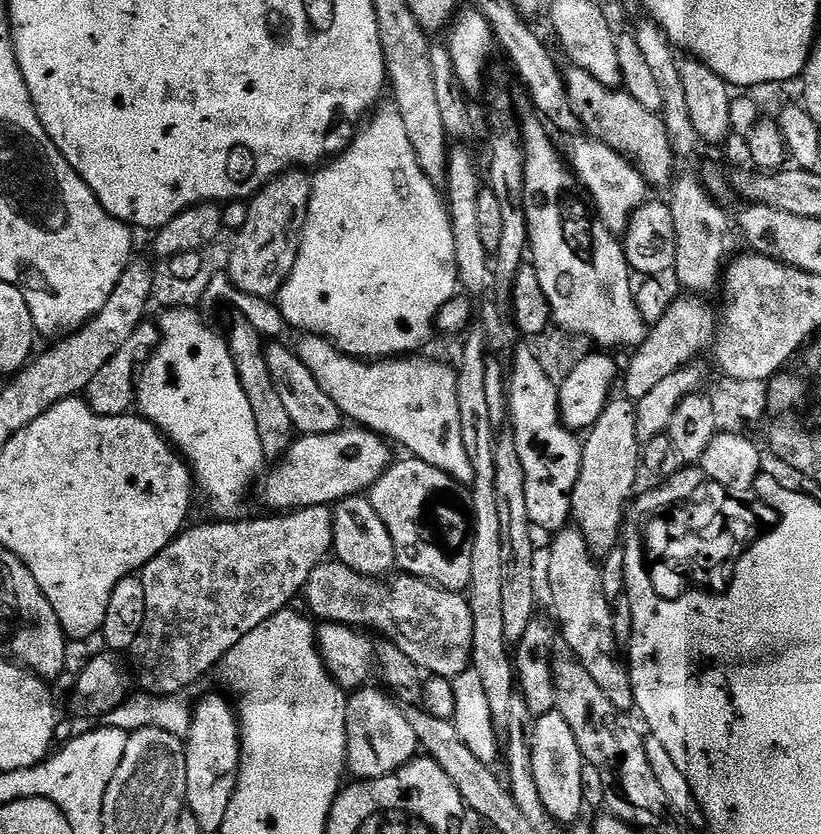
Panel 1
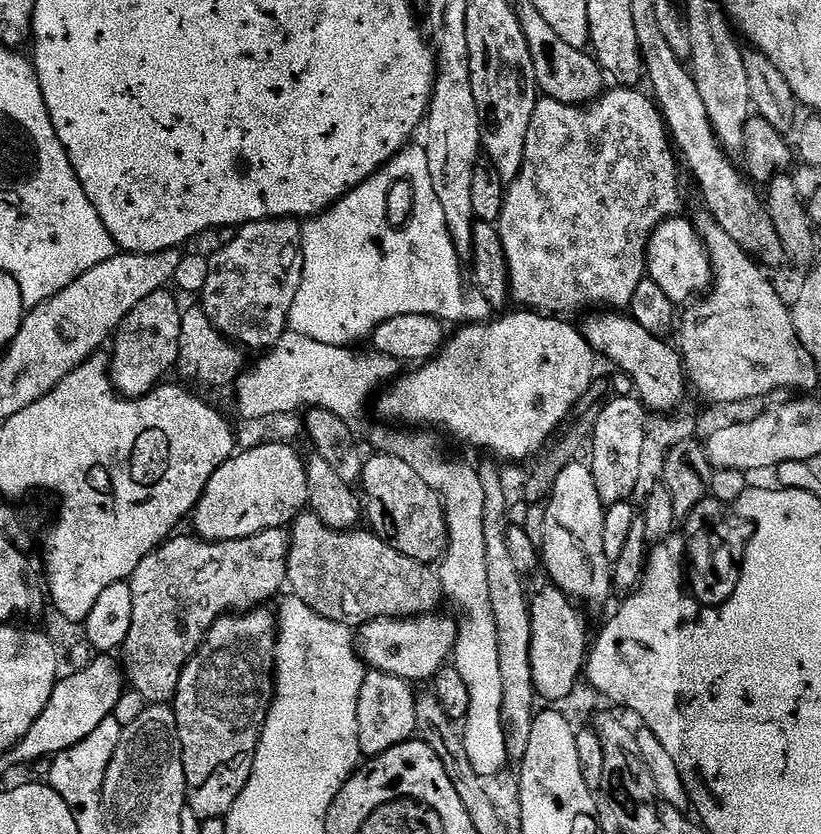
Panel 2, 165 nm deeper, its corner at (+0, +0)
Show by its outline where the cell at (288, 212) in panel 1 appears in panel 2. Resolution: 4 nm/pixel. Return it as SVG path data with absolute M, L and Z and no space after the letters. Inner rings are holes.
M292 218L245 224L234 242L217 247L214 252L208 256L210 274L202 293L202 307L210 322L244 350L273 348L278 338L289 331L288 315L302 282L304 234L301 225Z

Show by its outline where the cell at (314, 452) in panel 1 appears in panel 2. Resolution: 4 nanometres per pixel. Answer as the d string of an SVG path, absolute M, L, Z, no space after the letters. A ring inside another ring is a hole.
M260 444L257 448L252 448L249 452L243 450L237 451L231 460L226 461L217 472L210 478L210 482L206 486L206 490L202 494L202 498L196 504L194 509L194 521L196 520L195 535L201 540L237 540L238 538L250 538L250 534L258 534L267 528L284 528L291 525L297 516L305 511L308 504L308 469L305 459L299 456L294 449L288 444Z

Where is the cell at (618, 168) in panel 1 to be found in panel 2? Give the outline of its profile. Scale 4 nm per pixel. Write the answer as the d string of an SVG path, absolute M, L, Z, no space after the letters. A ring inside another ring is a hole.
M616 86L611 90L605 91L601 95L599 100L592 101L591 104L585 104L583 106L578 104L563 104L557 100L550 100L547 98L540 98L536 101L536 109L534 114L530 118L530 130L526 130L526 150L524 151L524 157L522 158L522 170L518 174L518 178L514 178L507 185L504 194L504 205L502 206L502 214L498 221L498 227L500 229L500 245L504 251L504 257L506 258L506 266L508 267L508 287L510 289L510 296L513 301L517 300L519 307L524 310L531 310L541 314L568 314L564 312L584 312L589 310L624 310L631 305L634 298L634 290L638 290L638 282L642 282L646 279L646 269L648 267L648 243L650 238L654 234L654 230L662 223L672 219L673 216L681 215L682 209L680 207L684 204L684 188L680 185L680 168L682 172L682 164L678 159L678 153L673 145L672 138L668 134L668 126L664 122L664 115L660 113L660 109L656 107L656 101L651 95L636 92L635 87L632 86Z

